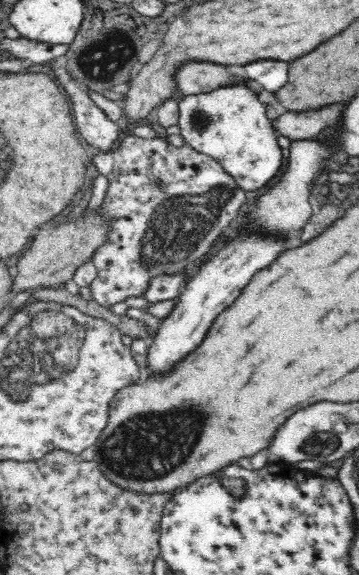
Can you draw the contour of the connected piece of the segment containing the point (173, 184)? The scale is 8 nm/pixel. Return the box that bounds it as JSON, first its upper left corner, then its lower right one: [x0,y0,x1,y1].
[88,136,246,308]

